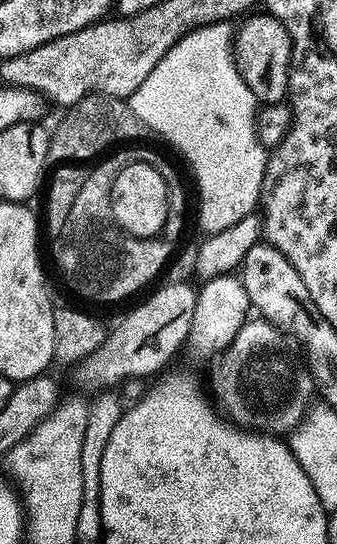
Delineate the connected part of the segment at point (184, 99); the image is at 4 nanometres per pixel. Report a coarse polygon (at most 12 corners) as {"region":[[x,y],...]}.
{"region":[[191,30],[128,97],[190,163],[198,224],[259,207],[268,148],[236,32]]}

